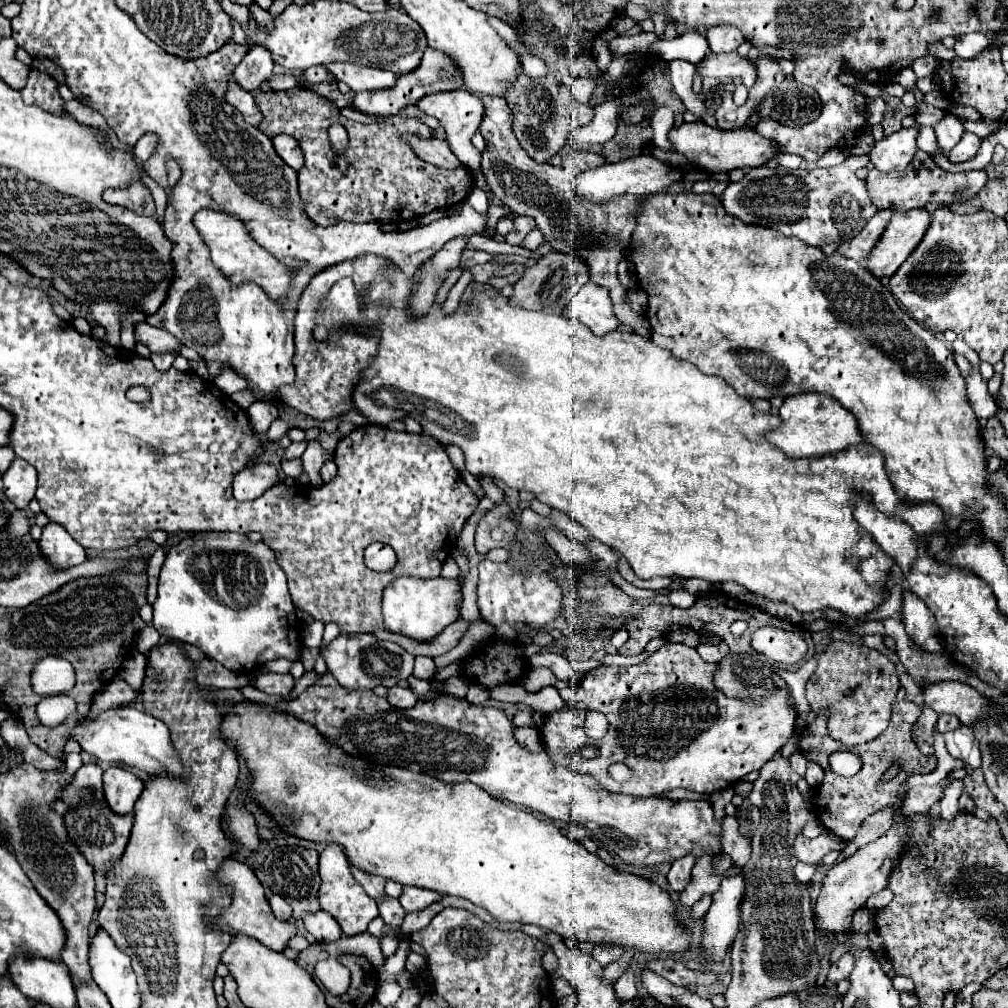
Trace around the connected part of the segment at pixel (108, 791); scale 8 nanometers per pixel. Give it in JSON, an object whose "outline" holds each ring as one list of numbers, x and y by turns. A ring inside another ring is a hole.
{"outline":[[111,767,103,773,103,795,117,815,129,815,143,791,141,779,123,767]]}

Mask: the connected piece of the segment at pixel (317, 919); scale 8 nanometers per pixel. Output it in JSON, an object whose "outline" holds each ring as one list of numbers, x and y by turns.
{"outline":[[319,909,315,915,303,915,301,919,303,919,305,929,307,929,319,943,331,943,331,941,337,941,337,939,343,935,339,923,337,923,329,913,325,913,323,909]]}

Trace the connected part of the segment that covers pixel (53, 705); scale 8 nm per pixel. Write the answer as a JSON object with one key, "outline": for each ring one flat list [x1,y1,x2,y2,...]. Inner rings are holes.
{"outline":[[49,695,43,697,41,703,37,705,37,715,43,725,55,727,65,721,69,713,75,711,75,701,69,695]]}

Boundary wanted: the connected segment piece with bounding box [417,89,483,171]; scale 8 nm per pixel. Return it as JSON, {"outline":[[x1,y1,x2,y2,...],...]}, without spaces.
{"outline":[[461,89,461,91,447,91,447,93,427,95,427,97,423,97,417,103,417,107,423,113,433,115,439,121,439,125,445,127,447,137,449,137,449,147,453,149,453,153,457,155,457,159,463,165,471,165,471,169,477,171,479,163,481,163,481,153,471,145,471,137,479,129,479,123,481,123,481,117,483,117,483,103,481,103,481,99,475,97,475,95,469,95,469,91]]}

